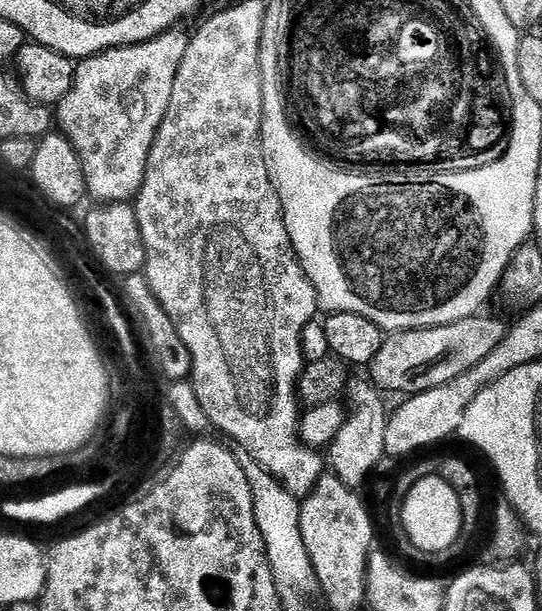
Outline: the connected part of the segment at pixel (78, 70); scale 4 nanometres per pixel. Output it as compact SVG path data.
M172 28L165 34L135 46L121 46L81 59L74 68L72 88L56 107L56 126L70 141L80 156L84 168L86 192L98 204L129 203L138 197L148 168L148 156L156 140L156 132L168 112L168 100L172 100L172 84L176 84L176 72L180 72L180 60L188 52L190 38Z

